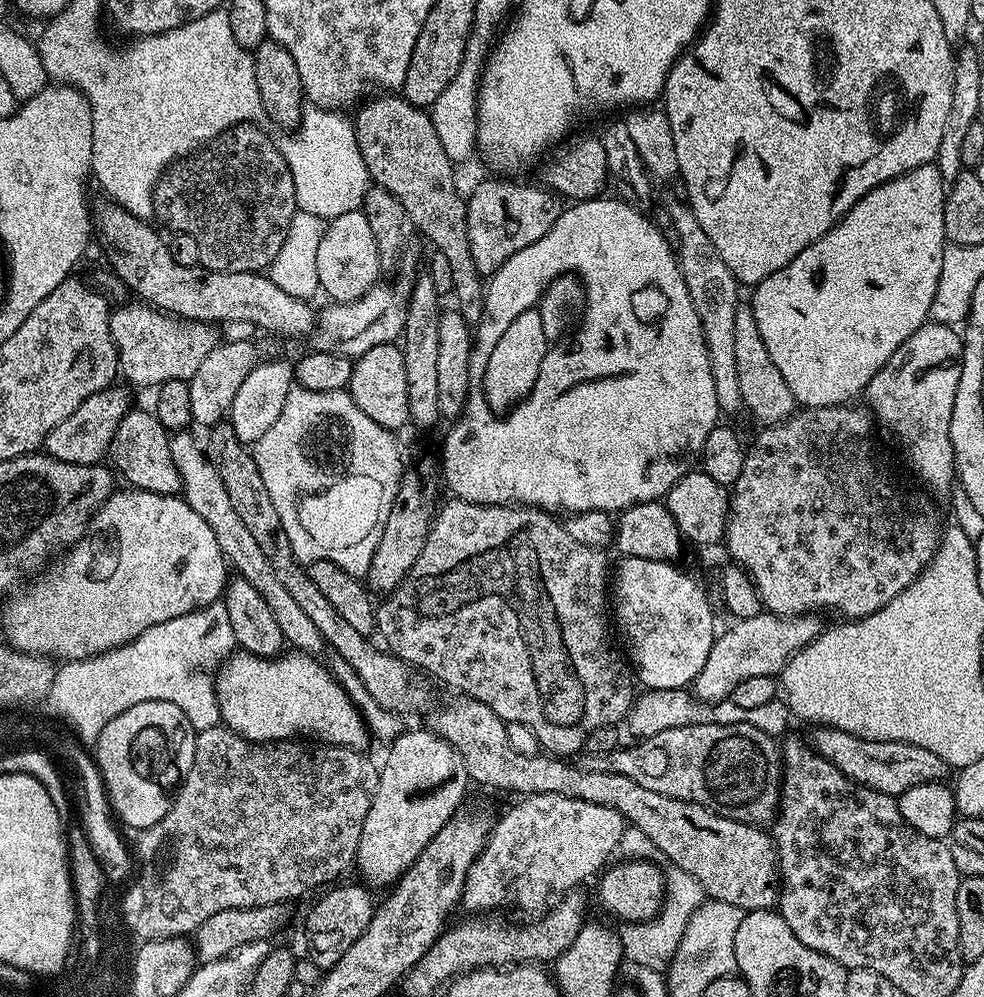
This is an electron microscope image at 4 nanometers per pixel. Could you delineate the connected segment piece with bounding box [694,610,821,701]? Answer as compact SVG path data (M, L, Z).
M762 610L754 618L735 621L731 625L733 628L713 639L706 666L702 666L694 681L695 695L704 700L727 701L734 688L740 682L746 682L746 678L779 677L788 659L821 635L820 619L816 614L785 618Z

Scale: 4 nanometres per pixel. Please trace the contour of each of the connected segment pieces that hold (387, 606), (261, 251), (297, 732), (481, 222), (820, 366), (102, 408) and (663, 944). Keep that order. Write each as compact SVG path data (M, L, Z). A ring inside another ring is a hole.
M455 498L449 499L449 501L449 504L446 505L444 509L441 507L439 511L435 513L434 519L428 530L428 540L424 543L422 554L418 554L418 562L414 562L414 566L408 571L403 582L401 582L394 591L387 593L386 598L381 599L384 600L381 604L379 601L378 607L376 608L376 627L378 629L378 636L381 636L381 638L385 640L383 643L386 645L387 651L391 652L393 656L404 661L405 664L411 666L413 669L419 670L419 668L421 668L422 671L429 672L432 676L437 676L442 683L449 684L452 688L457 688L457 693L470 696L473 700L477 700L486 706L490 706L490 710L494 710L494 714L498 714L498 718L502 718L508 724L513 724L514 722L528 724L530 730L534 730L534 734L538 738L541 749L543 749L545 753L551 754L557 758L575 757L577 753L587 745L588 736L595 728L601 726L616 726L616 723L618 723L619 720L621 723L621 721L627 717L634 703L634 693L632 694L632 680L634 684L633 673L630 671L625 657L621 655L621 653L620 657L619 654L612 649L612 640L608 637L608 620L610 624L610 568L608 572L608 560L604 557L605 553L599 548L582 546L582 542L574 542L574 538L570 538L570 534L566 534L563 523L561 523L555 515L549 514L539 508L517 506L515 504L471 504L465 500L457 500Z
M256 122L247 124L235 124L230 130L218 134L202 148L197 148L191 156L185 156L183 160L176 161L175 164L169 164L168 169L160 175L160 180L156 188L152 191L152 211L155 219L160 219L168 227L169 233L181 232L190 234L190 238L198 238L198 250L202 253L200 267L208 268L211 272L225 272L226 274L246 274L247 272L263 273L271 269L274 258L278 258L278 250L282 250L282 242L286 242L290 222L297 212L296 191L294 190L294 178L292 171L289 170L284 156L280 153L277 141L271 140L266 133L260 129L261 125Z
M243 650L229 656L214 676L216 701L220 704L220 719L223 727L232 732L239 732L247 740L257 742L311 738L328 746L364 752L368 742L370 743L370 733L360 709L352 703L346 690L335 680L328 668L321 661L319 664L316 660L319 659L315 655L295 650L275 658L251 656L249 652Z
M512 178L500 179L504 180L484 180L466 196L470 255L474 258L474 266L485 278L492 277L518 250L534 246L534 242L554 226L562 211L561 201L547 187L515 184L508 180Z
M935 163L923 164L910 170L904 176L894 178L863 196L840 221L818 242L806 246L798 258L794 258L782 270L770 274L760 284L751 289L750 307L754 314L754 322L758 322L758 330L762 334L762 342L766 342L766 350L770 350L770 358L774 358L774 366L778 366L782 378L786 378L786 386L790 386L790 394L794 394L797 405L804 408L825 408L848 404L856 395L863 393L868 387L870 378L886 366L886 362L929 319L930 302L934 302L934 290L938 290L938 274L942 274L942 254L946 247L944 238L944 198L946 182L936 169Z
M117 386L103 388L98 394L90 394L70 418L58 422L54 430L44 439L42 448L47 455L55 460L71 464L99 464L109 455L112 439L122 422L122 418L130 410L128 396ZM104 456L104 457L103 457Z
M675 866L664 872L666 903L660 915L643 922L628 922L623 925L624 933L619 933L619 941L623 959L640 968L649 968L652 972L667 973L668 964L678 950L678 942L682 942L682 934L690 922L690 918L706 903L706 893L702 882L694 878L694 874L686 874L686 870Z

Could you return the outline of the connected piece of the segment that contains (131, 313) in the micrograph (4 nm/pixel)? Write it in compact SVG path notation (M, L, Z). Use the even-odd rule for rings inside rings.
M143 302L135 303L125 303L120 306L125 308L120 308L117 312L115 309L110 315L110 334L116 347L119 375L125 376L130 383L137 384L140 388L149 388L149 390L155 390L171 380L191 380L194 370L198 370L198 362L202 362L202 358L206 358L206 354L210 354L210 350L217 347L217 329L211 324L203 324L197 320L185 322Z

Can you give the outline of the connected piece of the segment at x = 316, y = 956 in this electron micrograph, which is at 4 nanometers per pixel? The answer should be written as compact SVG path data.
M363 883L339 884L325 891L329 892L309 910L308 917L304 920L304 936L308 939L306 956L322 970L333 968L338 958L342 958L342 954L346 954L346 950L350 950L350 946L354 946L358 938L362 938L366 926L370 926L374 911L374 899L372 900L371 894L367 892L369 889Z

